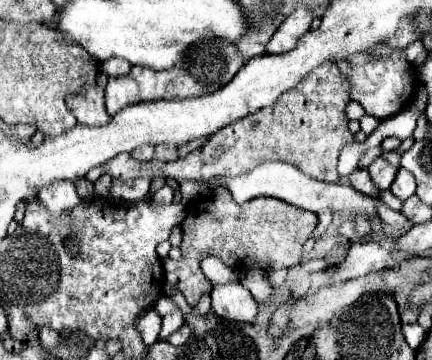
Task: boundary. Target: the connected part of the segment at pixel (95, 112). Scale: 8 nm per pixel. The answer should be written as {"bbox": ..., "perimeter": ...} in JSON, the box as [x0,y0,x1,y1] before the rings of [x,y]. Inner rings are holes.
{"bbox":[68,67,112,125],"perimeter":[[[98,67],[96,83],[92,87],[88,87],[84,93],[76,93],[76,95],[68,97],[68,109],[74,113],[78,123],[82,123],[82,125],[106,125],[112,121],[112,117],[106,113],[106,107],[104,107],[107,82],[108,76],[101,72]]]}

